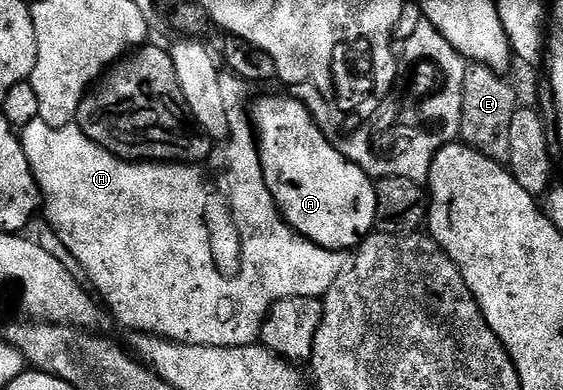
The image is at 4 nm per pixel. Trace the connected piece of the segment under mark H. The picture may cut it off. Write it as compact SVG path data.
M231 74L221 75L220 85L222 86L222 102L226 102L226 110L228 111L228 138L213 151L206 166L203 163L129 162L121 160L119 156L106 151L90 138L86 138L86 134L82 134L82 130L76 127L75 123L55 128L38 119L27 124L19 133L19 138L26 158L30 162L30 170L34 174L37 186L40 188L43 215L48 215L49 225L46 221L40 220L41 218L33 219L30 225L31 239L35 240L38 246L42 246L42 250L46 250L46 254L51 254L66 269L66 274L70 274L80 284L91 285L95 295L103 301L107 311L114 317L115 323L117 320L118 323L133 328L131 330L133 333L161 336L164 340L173 340L176 344L241 348L257 339L257 329L263 324L264 316L274 302L278 302L282 298L294 298L295 296L323 297L324 293L330 290L330 286L334 286L334 278L338 278L338 274L342 274L346 256L345 253L335 252L310 242L305 236L295 232L284 221L274 198L270 194L270 190L266 186L266 178L260 165L260 149L256 133L249 113L246 111L246 104L244 108L244 95L247 94L249 85L239 76Z

